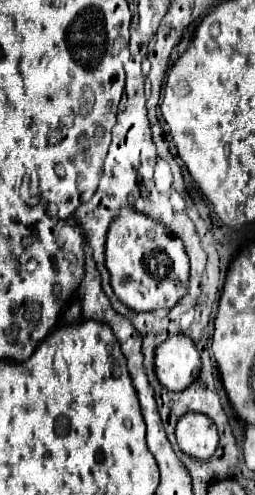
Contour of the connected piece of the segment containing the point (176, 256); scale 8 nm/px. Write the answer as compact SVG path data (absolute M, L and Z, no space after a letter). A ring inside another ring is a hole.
M122 207L114 223L110 223L106 267L114 293L134 311L168 311L188 291L190 263L182 241L162 223L138 213L134 207Z

